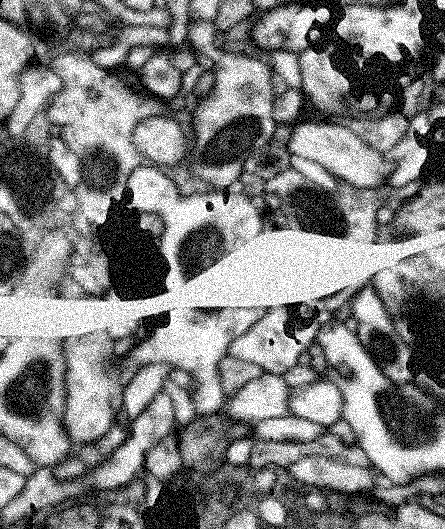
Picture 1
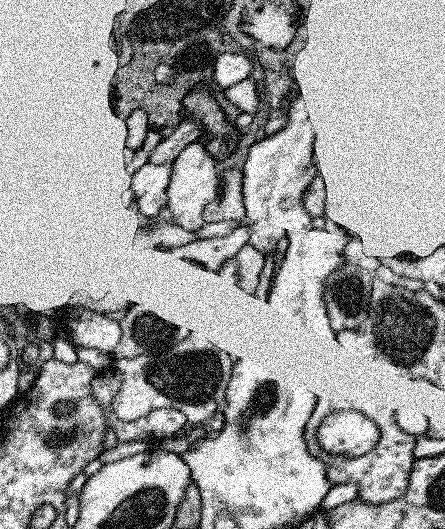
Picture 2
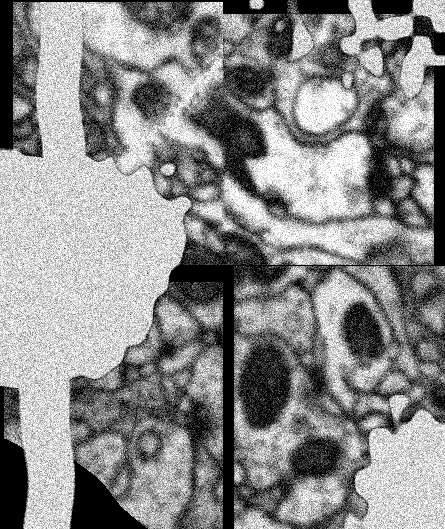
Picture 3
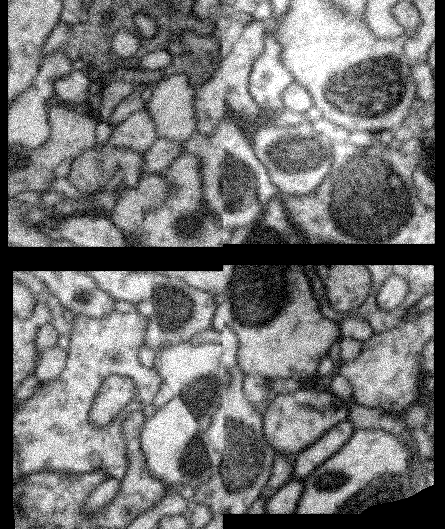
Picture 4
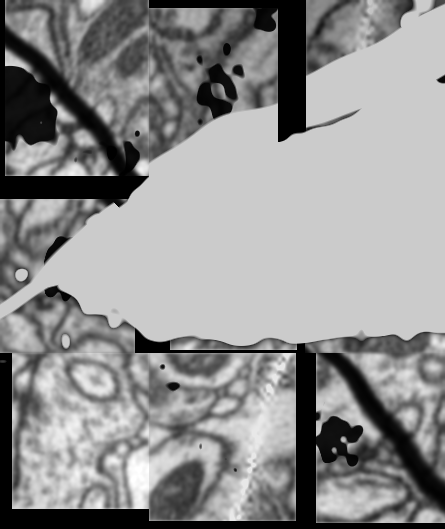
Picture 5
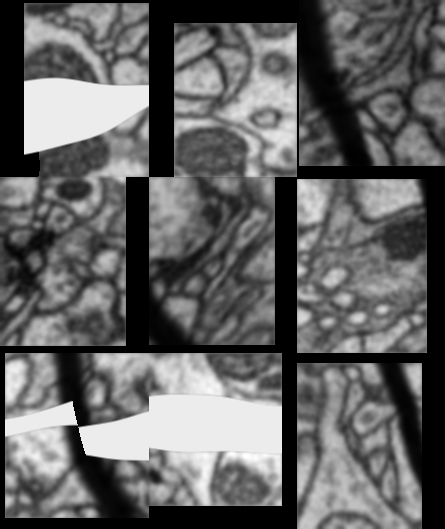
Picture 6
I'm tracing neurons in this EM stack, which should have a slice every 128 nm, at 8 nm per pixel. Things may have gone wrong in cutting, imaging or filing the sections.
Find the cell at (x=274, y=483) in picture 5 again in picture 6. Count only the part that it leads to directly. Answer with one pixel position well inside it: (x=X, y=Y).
(x=379, y=459)

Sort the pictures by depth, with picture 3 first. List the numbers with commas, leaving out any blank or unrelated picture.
3, 2, 5, 4, 1, 6

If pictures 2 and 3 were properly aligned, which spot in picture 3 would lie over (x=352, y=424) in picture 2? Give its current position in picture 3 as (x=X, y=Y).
(x=319, y=96)

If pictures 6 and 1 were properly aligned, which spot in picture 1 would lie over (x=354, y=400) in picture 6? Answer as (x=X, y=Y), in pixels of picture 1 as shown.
(x=274, y=181)

